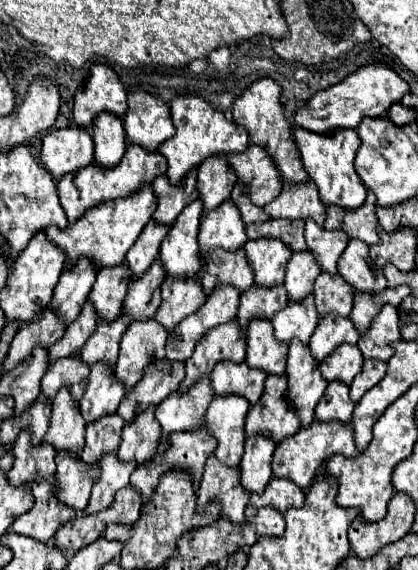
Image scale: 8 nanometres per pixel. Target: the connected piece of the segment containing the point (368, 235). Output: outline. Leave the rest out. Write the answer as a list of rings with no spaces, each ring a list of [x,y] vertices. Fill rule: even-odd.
[[[368,191],[368,197],[360,209],[340,209],[338,205],[328,207],[324,221],[326,229],[342,229],[350,239],[362,239],[368,245],[380,243],[378,237],[378,217],[374,213],[376,195]]]

